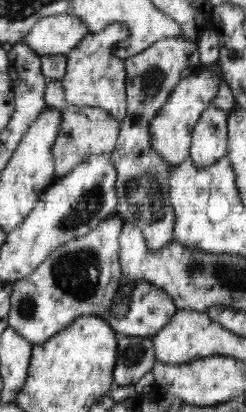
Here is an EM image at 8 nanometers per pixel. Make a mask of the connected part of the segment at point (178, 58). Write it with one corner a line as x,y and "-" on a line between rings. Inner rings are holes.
183,37
159,40
142,53
124,60
126,67
126,116
120,124
116,146
110,153
117,172
117,205
115,214
125,222
137,226
143,233
147,248
151,252
163,249
174,239
175,216
171,207
168,181
173,165
162,161
161,156
150,145
150,121
173,88
202,67
199,61
198,43

